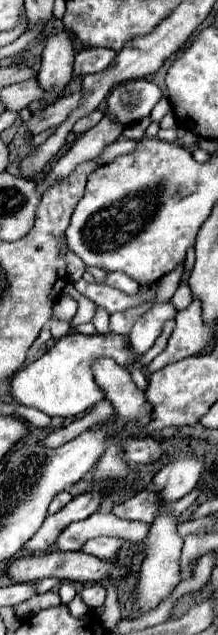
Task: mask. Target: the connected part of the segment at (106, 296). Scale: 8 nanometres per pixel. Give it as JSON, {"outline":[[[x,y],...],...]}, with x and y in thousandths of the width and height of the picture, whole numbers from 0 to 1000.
{"outline":[[[390,441],[344,444],[344,454],[381,466],[399,466],[417,476],[436,476],[463,485],[482,485],[500,494],[528,494],[528,491],[555,491],[555,488],[583,488],[583,485],[610,485],[628,479],[702,472],[720,447],[656,450],[638,466],[592,466],[592,463],[564,463],[555,457],[537,457],[537,454],[491,450],[491,447],[408,447]]]}

